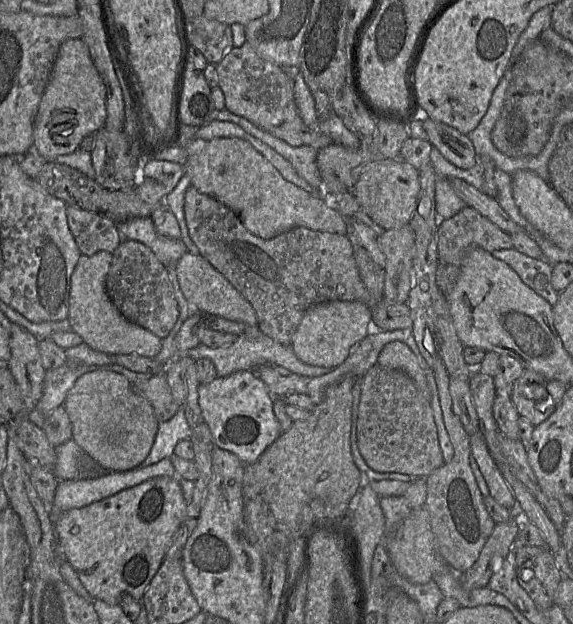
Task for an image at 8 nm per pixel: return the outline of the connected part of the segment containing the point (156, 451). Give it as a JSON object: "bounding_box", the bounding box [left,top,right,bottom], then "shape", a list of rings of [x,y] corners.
{"bounding_box":[134,408,191,469],"shape":[[[180,408],[171,419],[159,422],[154,443],[148,456],[134,469],[143,468],[164,458],[169,458],[174,455],[173,451],[177,443],[184,439],[190,439],[190,436],[191,429],[185,411]]]}

